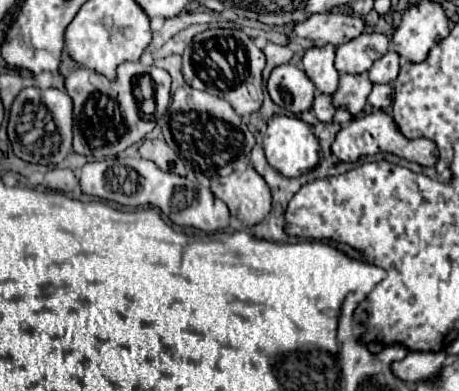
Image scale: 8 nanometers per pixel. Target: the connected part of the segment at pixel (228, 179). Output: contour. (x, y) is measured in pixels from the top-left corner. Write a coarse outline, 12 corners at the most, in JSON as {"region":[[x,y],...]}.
{"region":[[254,168],[214,176],[212,192],[244,226],[270,210]]}

